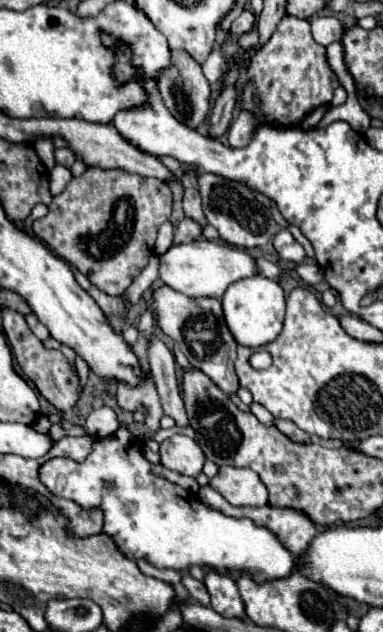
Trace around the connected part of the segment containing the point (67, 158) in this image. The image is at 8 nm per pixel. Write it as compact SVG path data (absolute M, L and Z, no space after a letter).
M55 148L54 157L57 164L71 168L76 158L68 148Z

